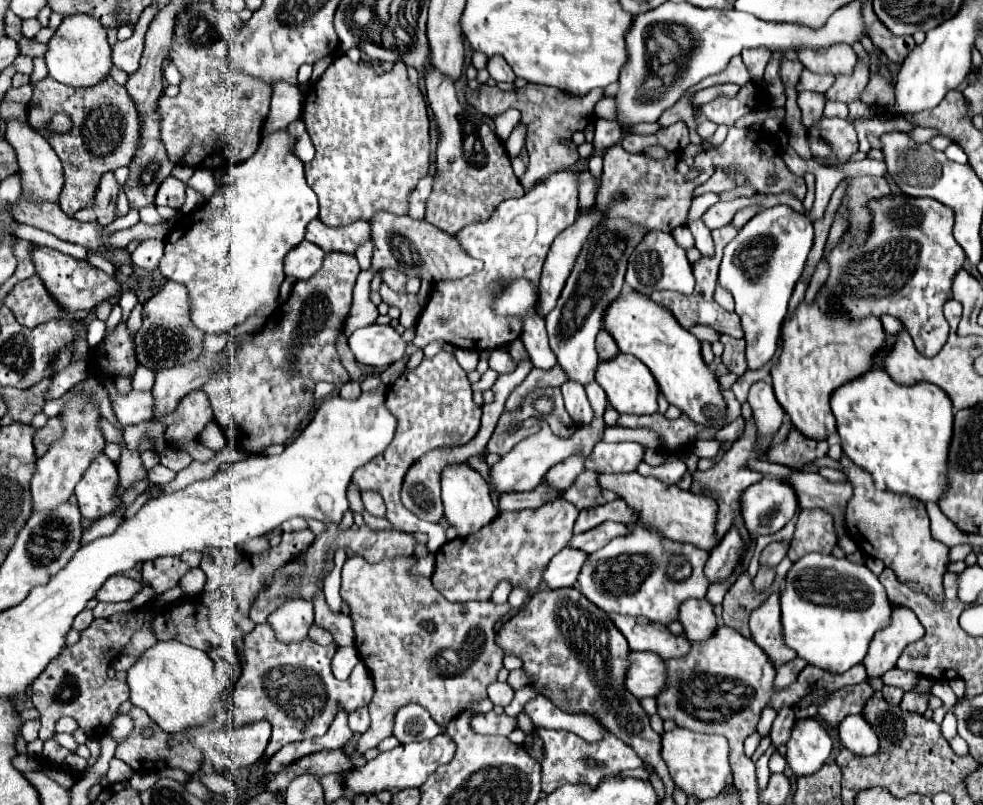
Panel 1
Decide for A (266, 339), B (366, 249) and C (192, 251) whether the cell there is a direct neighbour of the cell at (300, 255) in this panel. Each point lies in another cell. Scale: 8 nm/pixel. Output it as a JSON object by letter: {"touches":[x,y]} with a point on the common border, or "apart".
{"A":{"touches":[316,272]},"B":"apart","C":{"touches":[286,254]}}

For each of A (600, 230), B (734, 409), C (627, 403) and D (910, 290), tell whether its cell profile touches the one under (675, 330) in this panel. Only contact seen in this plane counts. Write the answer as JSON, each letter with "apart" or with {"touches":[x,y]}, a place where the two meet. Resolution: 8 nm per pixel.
{"A":{"touches":[607,305]},"B":{"touches":[725,405]},"C":{"touches":[646,367]},"D":"apart"}

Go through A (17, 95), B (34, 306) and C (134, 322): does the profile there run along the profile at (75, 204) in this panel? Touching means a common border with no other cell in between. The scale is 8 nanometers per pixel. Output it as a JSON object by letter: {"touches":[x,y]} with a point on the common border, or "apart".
{"A":{"touches":[31,95]},"B":"apart","C":"apart"}

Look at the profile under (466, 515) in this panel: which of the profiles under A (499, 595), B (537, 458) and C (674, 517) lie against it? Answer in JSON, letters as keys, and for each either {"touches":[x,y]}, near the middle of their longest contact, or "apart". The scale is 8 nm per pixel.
{"A":"apart","B":{"touches":[489,489]},"C":"apart"}

